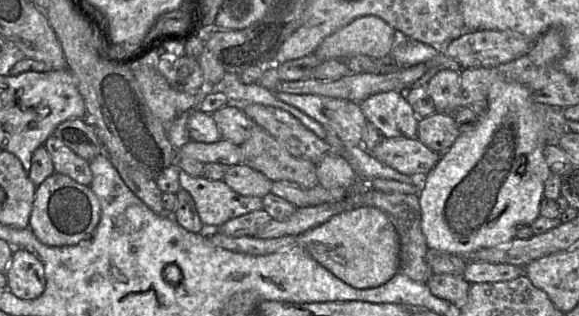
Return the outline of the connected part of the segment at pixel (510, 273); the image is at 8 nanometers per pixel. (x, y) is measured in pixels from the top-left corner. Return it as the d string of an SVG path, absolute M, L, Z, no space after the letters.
M468 262L463 278L469 283L503 282L516 279L524 273L523 268L505 263Z

